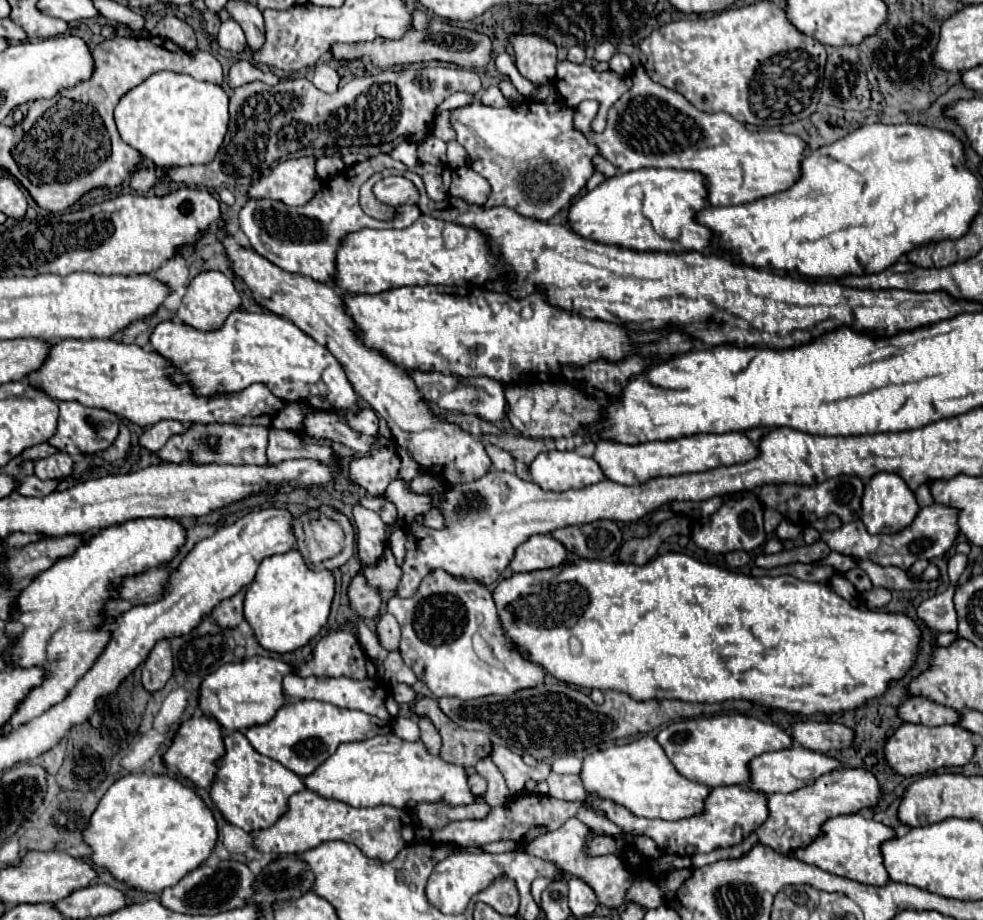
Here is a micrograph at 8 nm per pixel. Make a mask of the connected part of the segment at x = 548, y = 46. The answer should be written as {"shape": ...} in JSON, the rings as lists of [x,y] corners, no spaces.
{"shape":[[[510,35],[516,53],[516,67],[522,77],[534,83],[550,83],[556,75],[558,47],[542,35]]]}

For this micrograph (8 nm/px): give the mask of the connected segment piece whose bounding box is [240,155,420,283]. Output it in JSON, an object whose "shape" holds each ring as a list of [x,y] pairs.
{"shape":[[[378,155],[364,163],[358,163],[350,167],[346,173],[336,175],[328,183],[322,183],[318,195],[302,207],[288,207],[280,201],[270,201],[270,199],[248,201],[240,211],[240,229],[250,239],[252,249],[258,255],[266,257],[270,263],[282,267],[284,271],[306,275],[318,283],[332,283],[334,259],[338,247],[342,245],[342,239],[346,239],[348,233],[366,227],[404,229],[410,227],[420,217],[420,209],[412,209],[412,207],[402,207],[404,211],[394,221],[376,221],[362,211],[358,201],[360,187],[366,183],[366,179],[370,179],[370,175],[384,171],[386,167],[398,167],[398,165],[388,155]]]}

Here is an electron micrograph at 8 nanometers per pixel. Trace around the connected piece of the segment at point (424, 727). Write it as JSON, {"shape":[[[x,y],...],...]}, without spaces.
{"shape":[[[420,717],[420,719],[418,719],[418,725],[420,725],[420,731],[422,731],[420,741],[426,745],[426,749],[428,749],[432,755],[438,755],[438,753],[440,753],[440,747],[442,747],[442,739],[440,739],[436,727],[434,727],[434,725],[430,723],[430,719],[426,719],[426,717]]]}

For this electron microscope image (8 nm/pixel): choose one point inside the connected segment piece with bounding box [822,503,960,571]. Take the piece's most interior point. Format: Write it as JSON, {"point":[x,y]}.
{"point":[933,532]}

